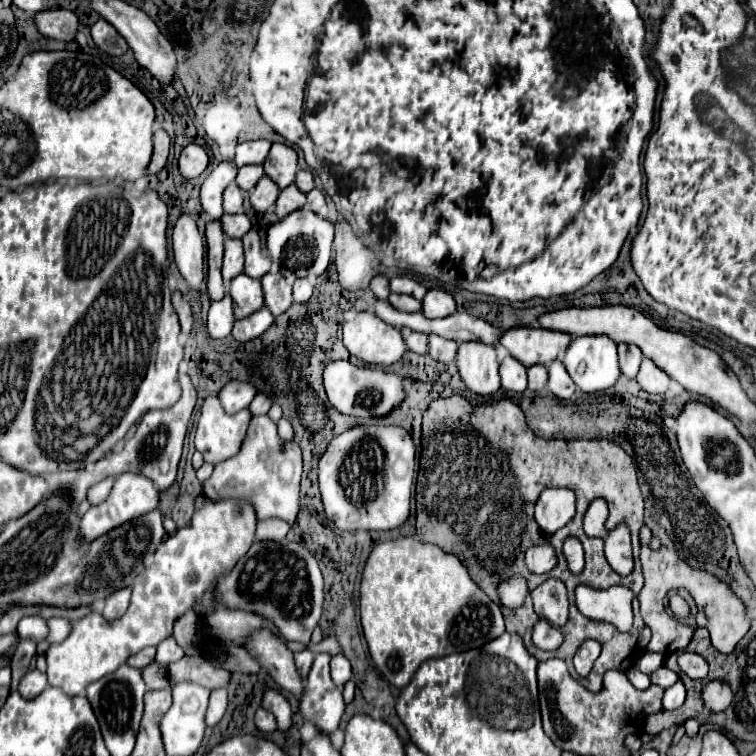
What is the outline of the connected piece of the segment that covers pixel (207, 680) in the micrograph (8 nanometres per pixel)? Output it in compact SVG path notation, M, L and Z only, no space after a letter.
M192 655L192 657L182 657L176 663L168 665L168 683L174 687L180 683L180 679L188 679L188 683L200 683L202 687L218 689L218 687L228 687L232 673L220 667L212 667L202 659L202 655Z

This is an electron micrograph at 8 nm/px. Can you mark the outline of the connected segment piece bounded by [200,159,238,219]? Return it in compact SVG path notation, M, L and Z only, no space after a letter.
M226 159L214 165L212 173L204 179L200 201L202 201L202 209L210 215L210 219L222 217L222 191L236 179L236 171L238 169L232 163L232 159Z

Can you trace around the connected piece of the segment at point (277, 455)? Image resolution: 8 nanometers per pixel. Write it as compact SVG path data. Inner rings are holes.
M266 415L252 417L244 447L238 455L214 467L214 473L204 481L204 495L212 501L236 499L238 503L246 501L254 507L256 519L282 519L286 523L296 521L298 513L298 493L300 493L300 475L302 475L302 451L294 441L282 441L276 433L276 423Z

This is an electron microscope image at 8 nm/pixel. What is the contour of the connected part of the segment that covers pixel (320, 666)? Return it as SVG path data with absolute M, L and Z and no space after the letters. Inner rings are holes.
M318 653L310 675L306 679L304 693L300 697L300 715L306 723L312 723L320 733L332 735L344 715L342 691L332 683L328 671L330 655Z

